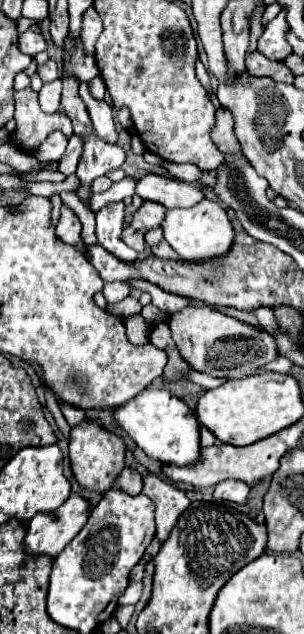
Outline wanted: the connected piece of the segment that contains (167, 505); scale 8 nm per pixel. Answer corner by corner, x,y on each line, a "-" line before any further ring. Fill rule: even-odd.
153,473
143,475
143,493
151,497
155,503
155,523
157,523
157,537
163,543
169,537
169,531
177,523
177,517
189,507
189,499
183,491
173,487
171,483
163,481

